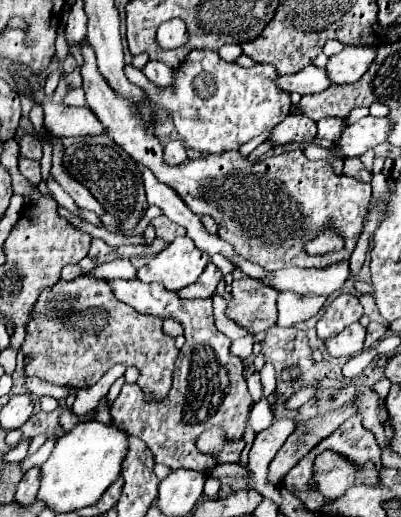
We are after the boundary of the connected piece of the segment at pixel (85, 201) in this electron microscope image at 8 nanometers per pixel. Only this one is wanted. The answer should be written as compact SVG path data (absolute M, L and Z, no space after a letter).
M53 144L53 168L51 174L53 178L59 182L59 186L75 200L75 204L83 210L91 210L95 212L99 218L105 214L105 210L101 208L101 204L91 196L91 192L87 188L83 188L79 182L75 182L61 166L61 154L63 154L63 146L61 144Z

